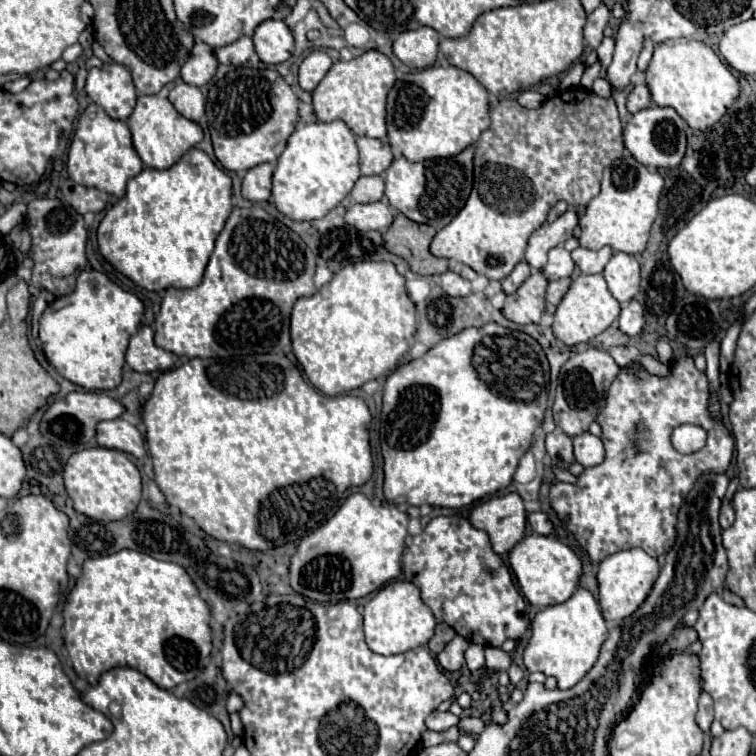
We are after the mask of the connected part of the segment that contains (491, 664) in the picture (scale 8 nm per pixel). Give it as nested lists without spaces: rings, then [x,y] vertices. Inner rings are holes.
[[[486,646],[484,652],[486,652],[486,666],[488,668],[508,670],[508,666],[510,666],[510,654],[506,654],[500,648],[490,648],[490,646]]]

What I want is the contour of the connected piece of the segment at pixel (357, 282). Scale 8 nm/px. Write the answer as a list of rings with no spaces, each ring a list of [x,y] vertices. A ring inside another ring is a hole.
[[[362,260],[344,266],[314,296],[300,298],[294,304],[290,316],[290,336],[294,356],[300,362],[312,386],[328,396],[350,392],[354,388],[360,388],[368,380],[382,378],[388,372],[392,372],[400,356],[408,350],[414,330],[416,330],[414,304],[406,294],[404,278],[396,272],[392,262]]]

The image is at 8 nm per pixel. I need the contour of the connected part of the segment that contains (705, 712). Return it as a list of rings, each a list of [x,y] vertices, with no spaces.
[[[702,692],[698,698],[698,712],[696,712],[696,722],[702,728],[702,732],[706,734],[706,740],[712,738],[710,736],[710,724],[714,720],[714,710],[712,710],[712,698],[710,694]]]

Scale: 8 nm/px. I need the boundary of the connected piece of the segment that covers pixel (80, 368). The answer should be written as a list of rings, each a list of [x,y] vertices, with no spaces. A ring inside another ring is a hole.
[[[84,270],[72,294],[56,298],[40,318],[40,342],[48,362],[60,376],[84,390],[112,390],[122,380],[124,354],[130,336],[138,330],[144,304],[110,282],[102,272]]]

